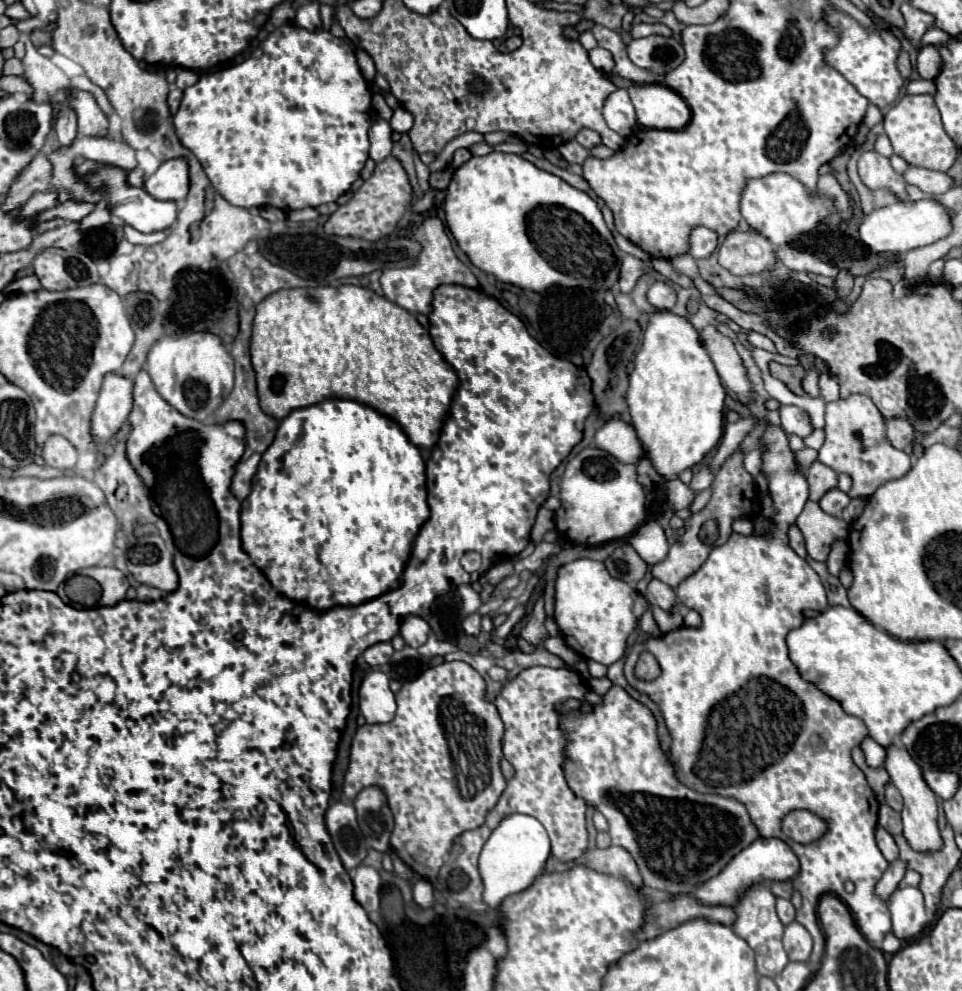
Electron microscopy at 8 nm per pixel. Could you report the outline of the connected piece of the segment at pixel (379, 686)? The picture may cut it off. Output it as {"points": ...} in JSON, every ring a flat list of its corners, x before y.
{"points":[[371,671,359,687,359,710,367,723,389,723,395,715,395,697,389,689,389,677]]}

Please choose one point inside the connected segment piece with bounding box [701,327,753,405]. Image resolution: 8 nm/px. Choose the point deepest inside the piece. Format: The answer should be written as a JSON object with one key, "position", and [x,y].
{"position":[727,362]}

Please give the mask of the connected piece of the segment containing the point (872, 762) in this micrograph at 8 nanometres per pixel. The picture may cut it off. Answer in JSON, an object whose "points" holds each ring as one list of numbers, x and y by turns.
{"points":[[867,737,867,739,861,743,861,747,863,747,863,753,865,753,867,765,871,767,879,767,880,765,883,765,885,749,883,749,879,743,875,743,871,737]]}

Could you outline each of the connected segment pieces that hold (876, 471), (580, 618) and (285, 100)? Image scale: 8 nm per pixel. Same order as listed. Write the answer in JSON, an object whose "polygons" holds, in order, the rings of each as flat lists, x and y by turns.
{"polygons":[[[865,395,837,399,825,409,825,443,819,449,819,461,835,473,847,473,853,479,849,497,871,497,883,483,903,477,911,469,911,459,885,439,885,421,877,407]],[[577,559,573,563,567,563,559,567,557,571,557,583,555,583,555,623,559,625,561,637,569,647,573,647,579,655,585,659,593,659,603,665,613,665,625,655,625,643,633,629,639,623,639,617,649,609,647,599,637,593,627,583,615,579,609,575,605,565,601,561,591,559]],[[283,25,283,27,275,29,243,63,225,67,225,69,215,71,215,73,205,73,205,75,201,75,201,79,195,85,187,87,185,95,183,95,183,101,181,101,181,107,173,117,173,123,175,123,175,131,177,131,177,137,179,137,181,145,195,153,195,157,201,161,207,177,211,179,213,187,231,205,239,205,239,207,245,207,245,209,271,205,271,207,289,211,289,209,319,207,323,203,337,201,353,185,353,181,359,179,359,173,361,173,361,169,363,169,363,165,369,157,367,155,369,153,367,131,371,127,369,113,371,113,371,89,369,89,367,81,361,75,361,69,357,65,353,49,343,39,333,37,325,29,307,31,303,27]]]}

